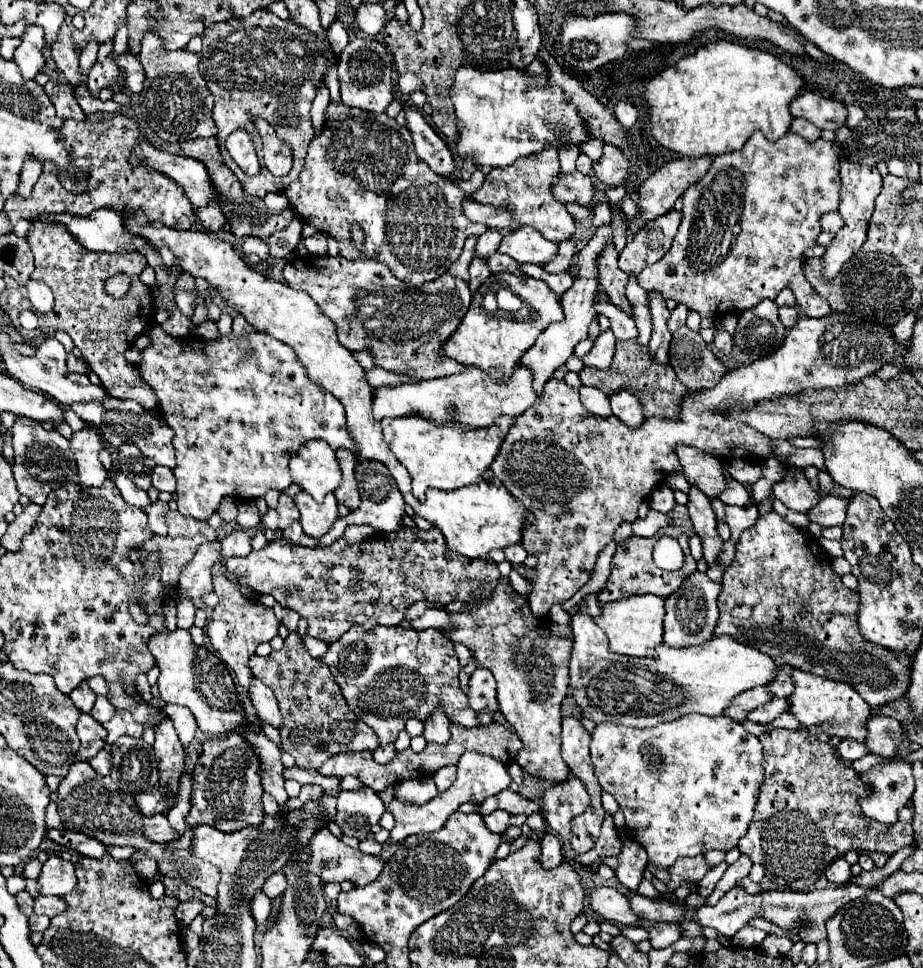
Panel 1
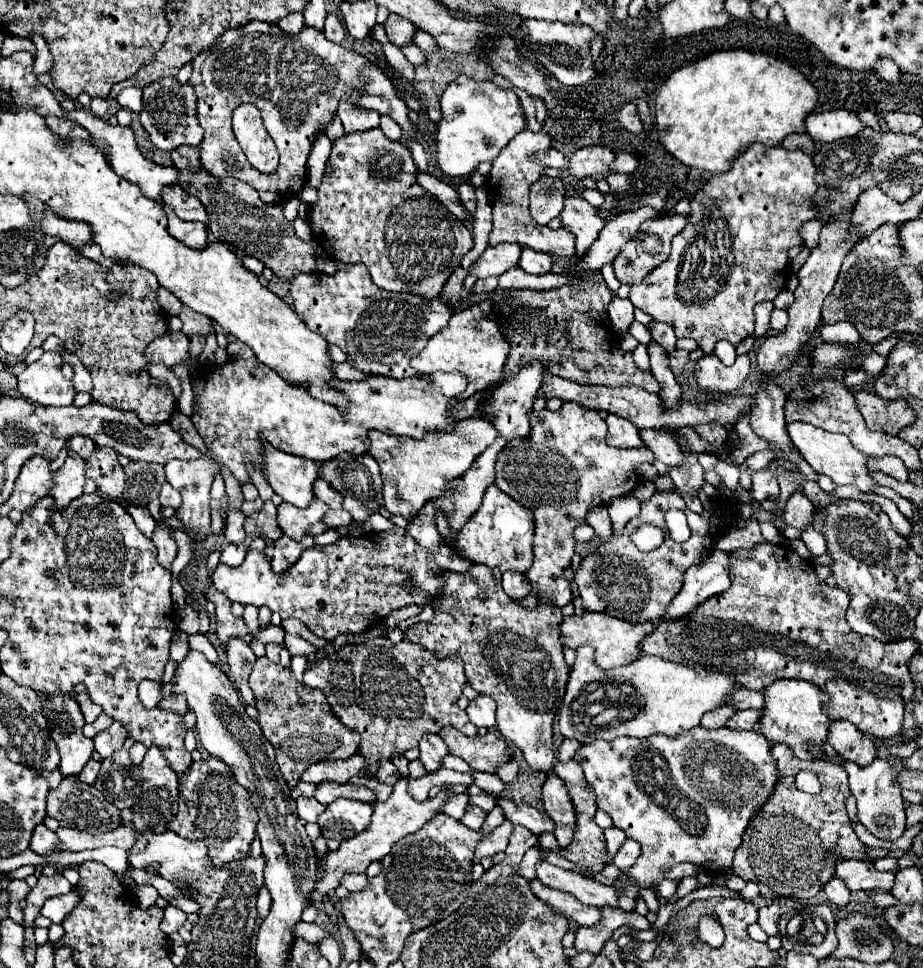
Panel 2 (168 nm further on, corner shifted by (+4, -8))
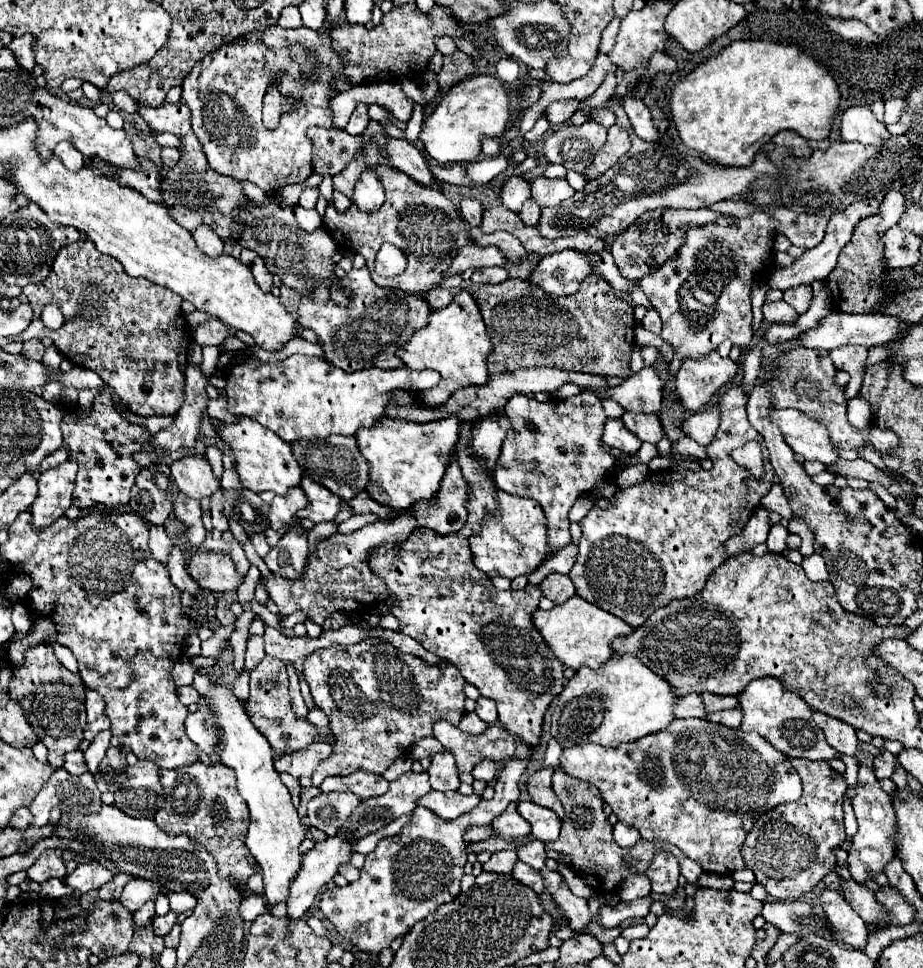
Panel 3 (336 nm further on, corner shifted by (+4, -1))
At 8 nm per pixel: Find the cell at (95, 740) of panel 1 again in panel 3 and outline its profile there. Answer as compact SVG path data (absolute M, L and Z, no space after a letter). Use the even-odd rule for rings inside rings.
M39 644L25 652L25 664L21 668L13 668L9 696L21 700L29 724L49 750L49 764L53 768L61 768L65 754L79 750L79 744L83 742L83 730L87 726L83 680L57 660L51 646Z

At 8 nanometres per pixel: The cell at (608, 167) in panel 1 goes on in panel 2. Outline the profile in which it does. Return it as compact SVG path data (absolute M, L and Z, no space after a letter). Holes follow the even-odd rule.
M585 145L569 155L567 171L571 177L603 177L609 171L615 155L605 145Z

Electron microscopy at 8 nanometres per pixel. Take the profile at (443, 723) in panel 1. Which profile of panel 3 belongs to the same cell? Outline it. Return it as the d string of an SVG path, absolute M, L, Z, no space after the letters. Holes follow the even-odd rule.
M449 750L431 754L431 766L429 766L429 782L433 790L457 790L459 786L459 770L455 766L453 754Z

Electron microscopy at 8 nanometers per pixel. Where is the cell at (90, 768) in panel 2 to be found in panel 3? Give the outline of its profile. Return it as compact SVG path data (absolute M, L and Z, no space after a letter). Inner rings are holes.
M75 750L75 752L69 752L65 754L65 770L69 770L71 774L85 774L89 772L89 768L85 766L85 760L83 760L83 752L81 750Z

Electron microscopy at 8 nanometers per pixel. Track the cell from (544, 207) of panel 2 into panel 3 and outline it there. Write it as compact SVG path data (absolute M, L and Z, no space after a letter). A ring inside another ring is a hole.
M529 198L525 204L523 204L523 208L521 208L521 212L519 212L519 218L525 222L525 224L537 224L539 222L539 218L541 218L541 206L537 204L537 200L533 200L533 198Z

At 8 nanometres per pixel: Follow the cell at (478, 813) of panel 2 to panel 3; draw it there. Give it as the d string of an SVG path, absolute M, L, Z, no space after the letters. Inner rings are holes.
M435 790L427 792L417 800L419 806L433 810L437 816L445 820L453 820L453 818L459 818L461 814L467 814L479 802L481 802L481 796L475 796L475 794L463 796L459 792L435 792Z

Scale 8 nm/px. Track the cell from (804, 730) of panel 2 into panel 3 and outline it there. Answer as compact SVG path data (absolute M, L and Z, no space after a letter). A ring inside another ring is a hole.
M757 678L753 680L741 694L739 694L739 706L743 710L743 732L757 732L763 738L767 738L777 750L781 750L787 756L793 758L807 758L807 760L831 760L839 756L837 750L833 750L825 742L825 734L817 724L813 722L813 710L805 700L801 700L799 694L793 694L793 690L787 690L781 680L777 678Z

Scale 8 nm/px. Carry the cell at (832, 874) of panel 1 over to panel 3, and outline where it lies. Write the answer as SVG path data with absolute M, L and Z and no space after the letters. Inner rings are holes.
M823 890L821 894L821 906L829 918L827 928L833 932L831 936L835 940L841 940L845 944L849 944L851 948L865 948L867 944L867 926L865 922L859 918L859 914L855 914L855 910L841 898L839 892L835 890Z

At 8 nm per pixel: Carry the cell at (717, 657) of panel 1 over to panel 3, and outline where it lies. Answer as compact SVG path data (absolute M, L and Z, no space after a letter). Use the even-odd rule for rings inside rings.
M635 654L613 656L601 668L589 670L583 666L565 684L557 696L557 714L551 718L551 736L563 746L595 742L603 746L617 746L641 736L665 730L675 720L675 706L679 702L673 686L665 678L653 674Z

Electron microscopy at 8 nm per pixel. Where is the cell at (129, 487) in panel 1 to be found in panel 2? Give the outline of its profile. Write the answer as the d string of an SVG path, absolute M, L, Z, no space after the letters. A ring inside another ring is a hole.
M129 507L127 511L129 511L129 515L133 517L133 521L137 523L139 531L141 531L145 537L151 539L153 531L157 529L157 521L151 517L149 509L145 509L145 507Z

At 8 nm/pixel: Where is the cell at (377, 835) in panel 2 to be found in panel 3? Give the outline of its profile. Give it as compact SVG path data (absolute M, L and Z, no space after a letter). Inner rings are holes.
M341 836L327 838L325 842L317 842L309 852L305 852L303 854L303 868L299 870L299 874L295 876L295 880L291 884L289 902L287 902L287 916L289 918L301 918L303 912L311 908L317 892L321 892L323 886L339 874L339 866L351 862L353 852L355 852L355 844L347 838L341 838Z

